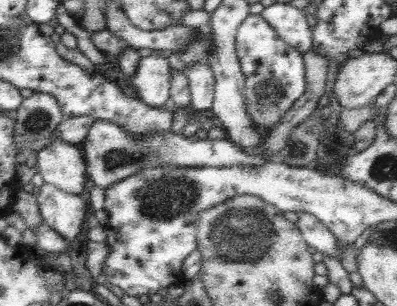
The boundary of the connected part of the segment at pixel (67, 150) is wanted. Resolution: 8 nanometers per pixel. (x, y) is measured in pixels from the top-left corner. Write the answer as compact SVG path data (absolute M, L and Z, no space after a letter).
M58 140L30 157L46 184L55 185L70 195L86 197L90 182L86 175L85 157L79 145Z

